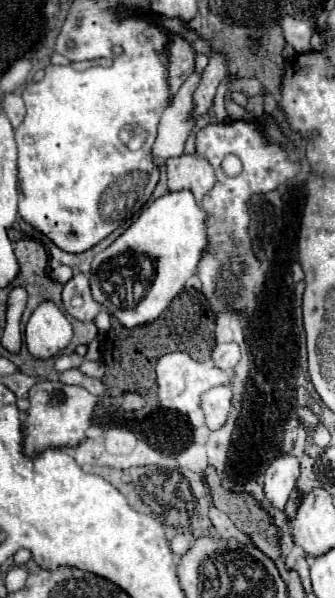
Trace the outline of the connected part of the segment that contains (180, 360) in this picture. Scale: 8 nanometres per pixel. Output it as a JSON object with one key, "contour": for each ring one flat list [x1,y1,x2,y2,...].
{"contour":[[186,352,164,354,156,364,156,382,158,382,158,400,164,408,176,410,182,414,192,412,200,406,200,394,212,386,228,384,232,374,216,368,212,362,196,362]]}

